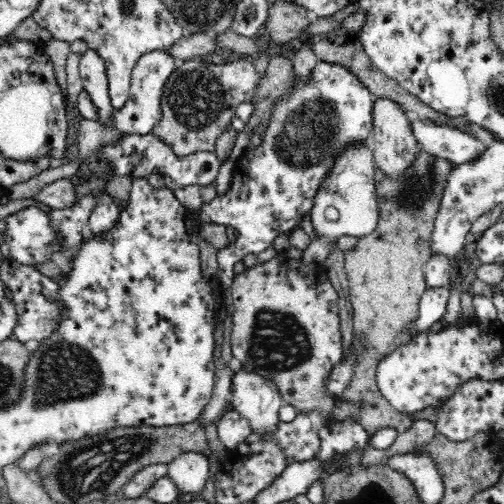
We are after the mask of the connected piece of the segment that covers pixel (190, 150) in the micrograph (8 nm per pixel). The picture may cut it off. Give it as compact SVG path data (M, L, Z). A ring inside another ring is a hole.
M199 58L186 59L176 64L175 70L167 78L167 83L163 88L160 122L151 132L160 140L169 144L176 156L188 156L188 154L194 154L194 152L215 152L218 135L230 126L236 107L242 102L249 102L255 96L257 84L263 76L260 77L255 69L250 76L248 76L248 72L244 74L242 68L248 66L248 64L240 64L240 76L238 76L236 74L236 68L238 68L236 64L238 62L232 64L232 72L228 72L226 66L220 66L220 63L206 66L204 62L200 62Z

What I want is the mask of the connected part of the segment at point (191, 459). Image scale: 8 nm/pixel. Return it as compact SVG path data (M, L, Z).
M185 452L167 465L167 476L186 498L200 494L210 478L209 460L202 452Z

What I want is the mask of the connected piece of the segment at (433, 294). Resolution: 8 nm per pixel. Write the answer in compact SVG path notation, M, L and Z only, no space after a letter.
M447 287L427 288L420 297L418 317L415 320L415 328L418 331L427 331L434 322L443 318L447 309L450 290Z

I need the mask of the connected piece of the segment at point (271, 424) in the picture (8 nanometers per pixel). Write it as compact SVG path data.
M241 367L231 379L230 408L247 418L253 432L261 436L276 430L280 422L278 409L284 404L278 387L271 380Z

